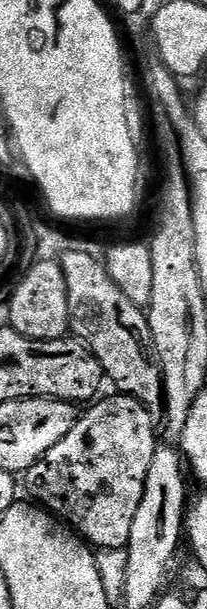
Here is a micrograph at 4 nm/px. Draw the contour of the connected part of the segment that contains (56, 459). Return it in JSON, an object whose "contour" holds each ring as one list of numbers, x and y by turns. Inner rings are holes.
{"contour":[[116,392,113,395,113,398,101,397,95,404,89,405,67,436,58,440,58,444,54,444,54,448,50,448,50,452,46,452,46,456,42,456,42,460,38,460,26,472,27,497,101,551,123,550,127,547,138,504,142,504,146,472,150,472,158,445,156,426,152,423,155,422,153,414,128,394]]}

